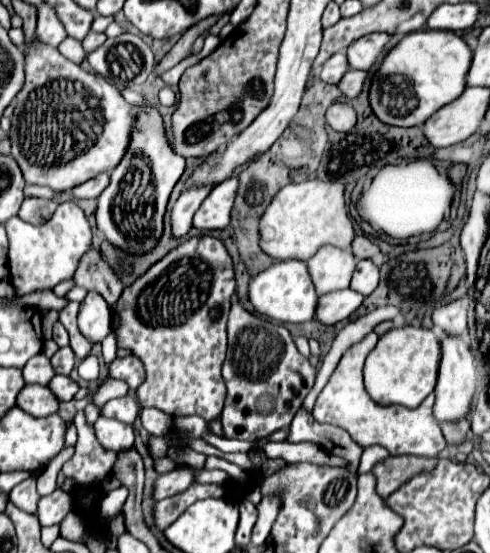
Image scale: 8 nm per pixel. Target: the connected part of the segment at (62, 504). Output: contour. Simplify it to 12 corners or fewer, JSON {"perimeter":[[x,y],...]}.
{"perimeter":[[57,488],[39,500],[41,526],[61,524],[73,508],[69,492]]}

